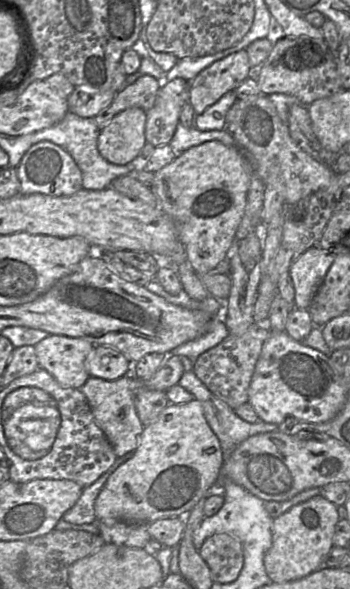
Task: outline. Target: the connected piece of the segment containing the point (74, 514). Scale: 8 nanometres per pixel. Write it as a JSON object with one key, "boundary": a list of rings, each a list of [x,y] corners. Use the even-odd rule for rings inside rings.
{"boundary":[[[106,471],[94,483],[84,487],[75,505],[63,515],[62,519],[76,525],[95,522],[97,520],[94,509],[95,500],[111,474],[112,471]]]}

